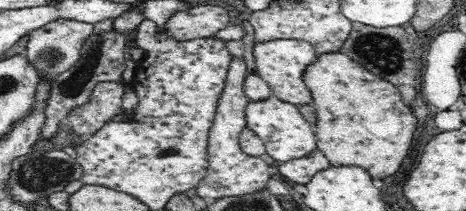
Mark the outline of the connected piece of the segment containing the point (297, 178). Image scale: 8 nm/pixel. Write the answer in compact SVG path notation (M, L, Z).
M316 148L308 155L280 162L278 170L284 177L294 182L294 184L306 185L310 183L309 179L312 179L316 172L328 166L330 166L328 158L324 156L324 152Z

